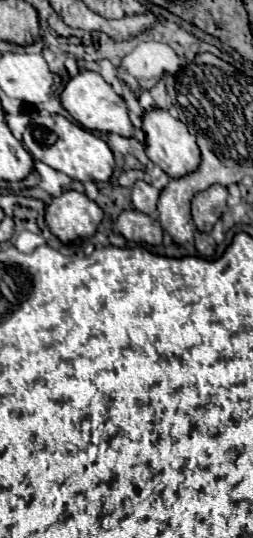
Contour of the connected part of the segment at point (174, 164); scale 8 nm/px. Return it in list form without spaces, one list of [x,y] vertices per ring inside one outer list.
[[[154,108],[152,112],[146,112],[142,118],[142,130],[146,132],[146,154],[148,158],[160,166],[170,178],[182,178],[190,172],[194,172],[200,164],[200,150],[194,140],[194,136],[188,132],[188,128],[174,116],[170,116],[166,110]]]

